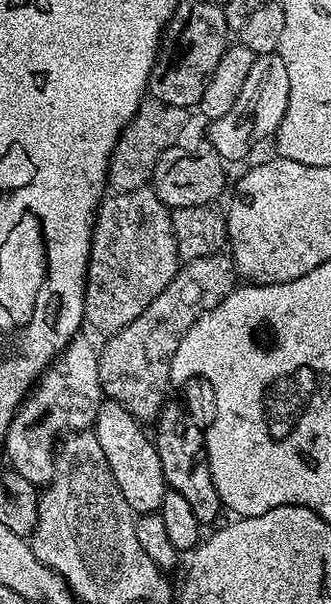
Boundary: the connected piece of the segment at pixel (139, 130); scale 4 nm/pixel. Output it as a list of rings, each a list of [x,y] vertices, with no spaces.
[[[150,96],[144,97],[133,120],[129,120],[113,148],[107,165],[106,189],[111,194],[124,194],[148,185],[157,160],[161,160],[161,152],[165,152],[165,148],[175,145],[184,137],[183,129],[187,126],[187,114],[188,111],[177,104],[165,104]]]

